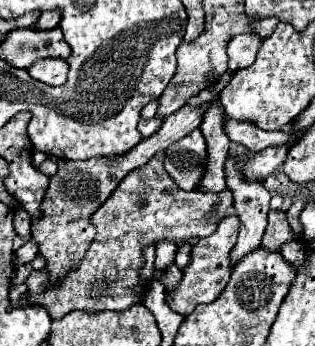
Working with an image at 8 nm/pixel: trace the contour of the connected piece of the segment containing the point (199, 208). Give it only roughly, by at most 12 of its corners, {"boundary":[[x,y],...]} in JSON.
{"boundary":[[165,153],[93,215],[83,263],[27,301],[51,319],[123,311],[145,297],[141,249],[207,237],[231,193],[183,191]]}

